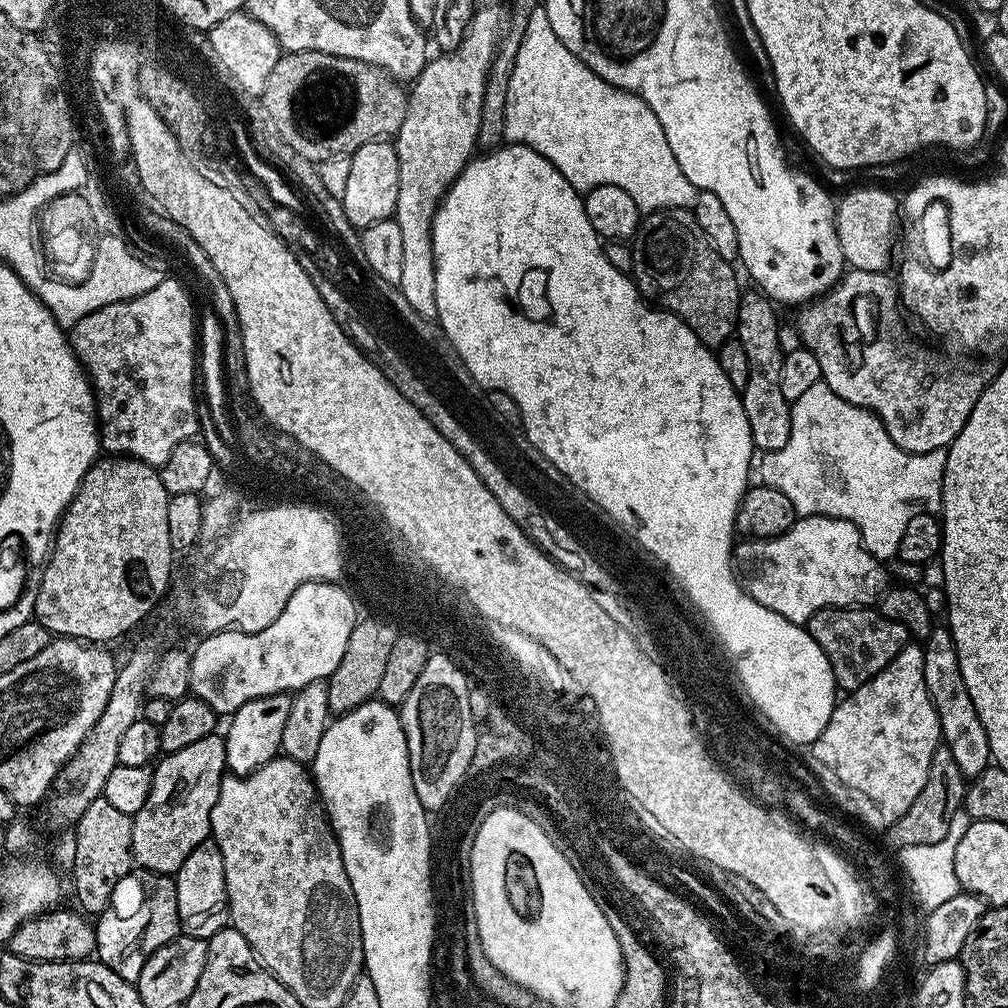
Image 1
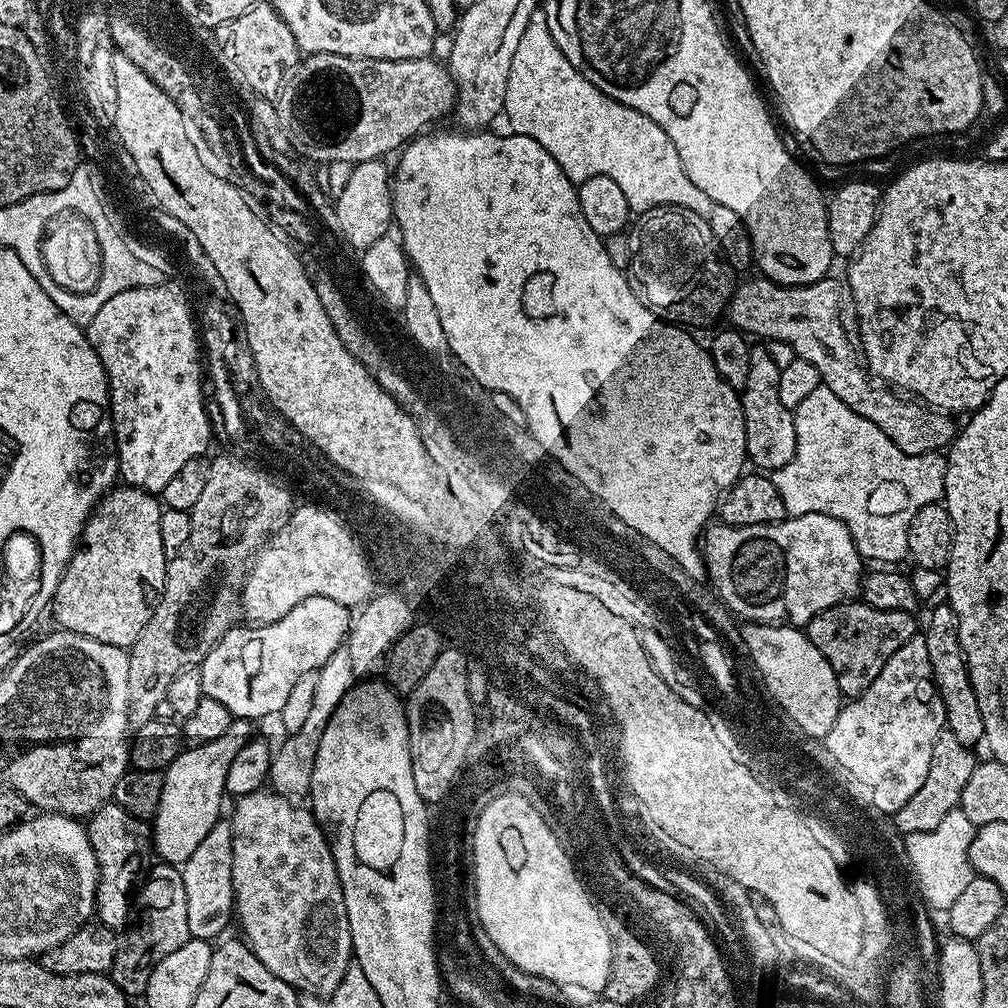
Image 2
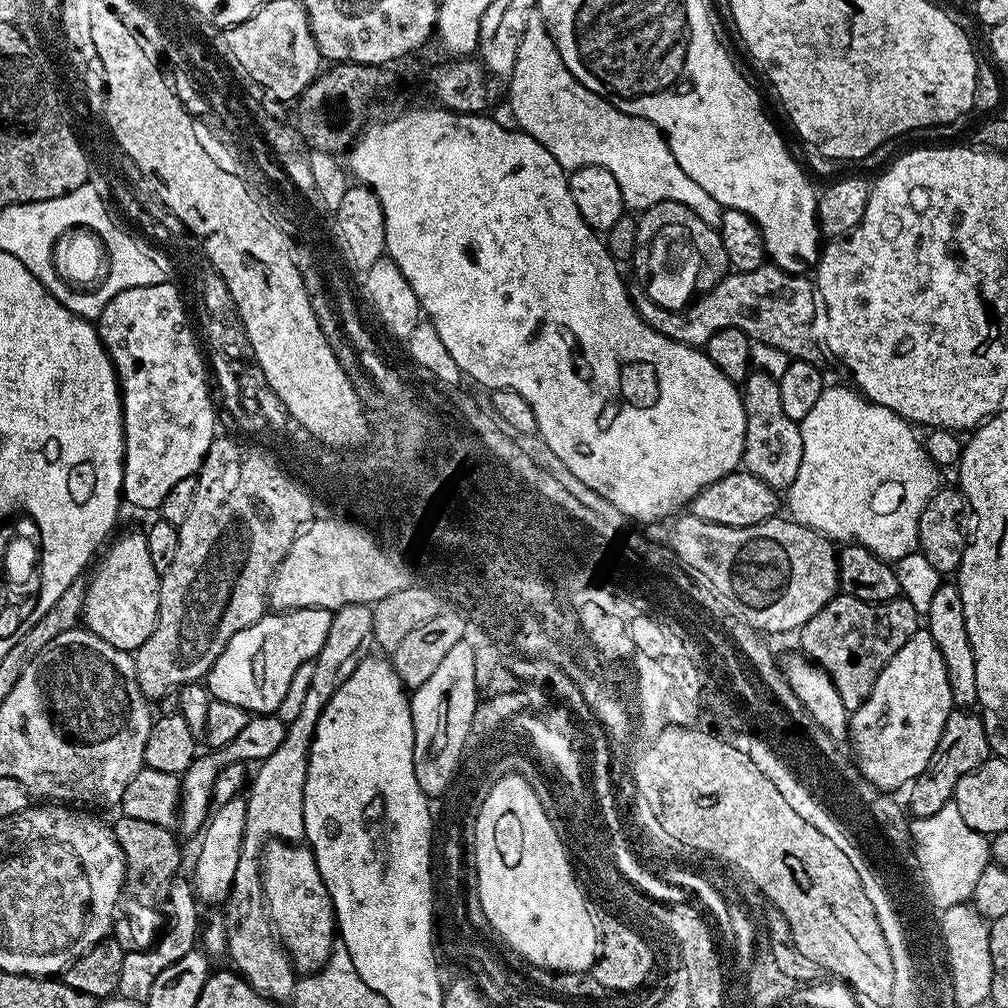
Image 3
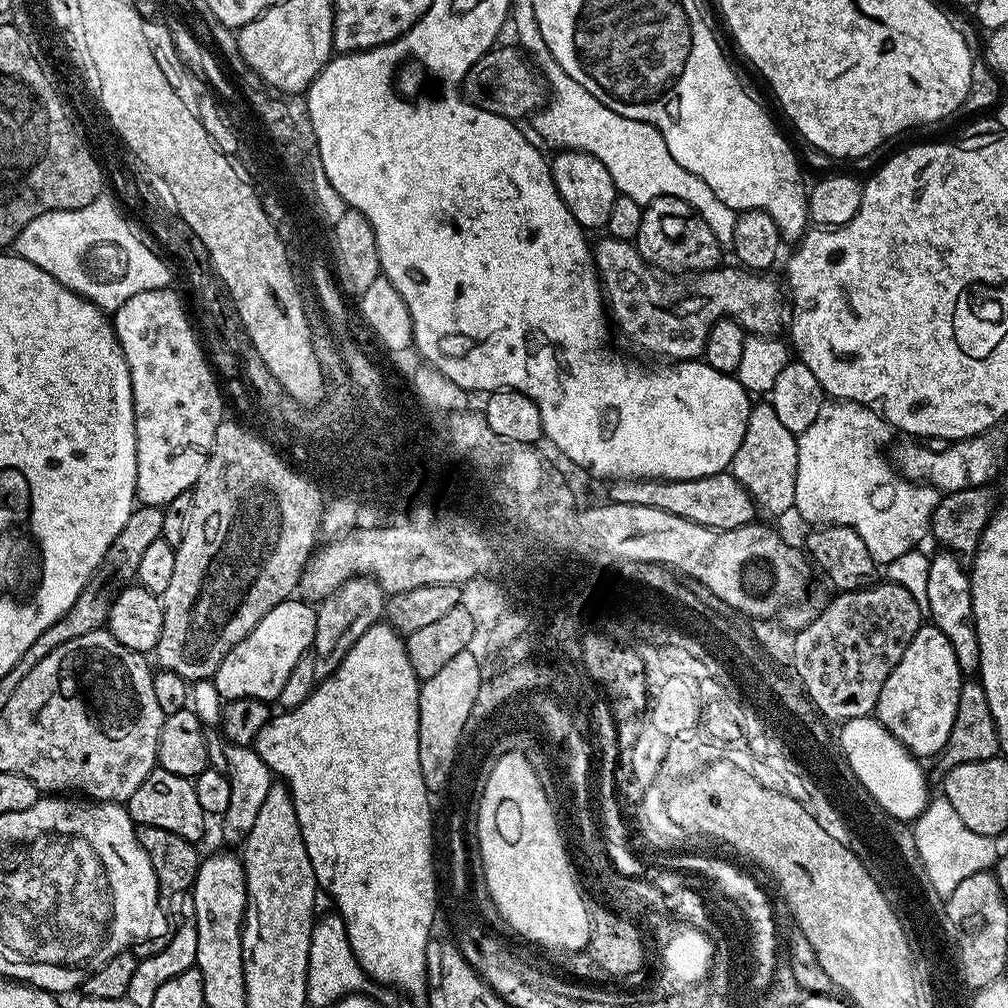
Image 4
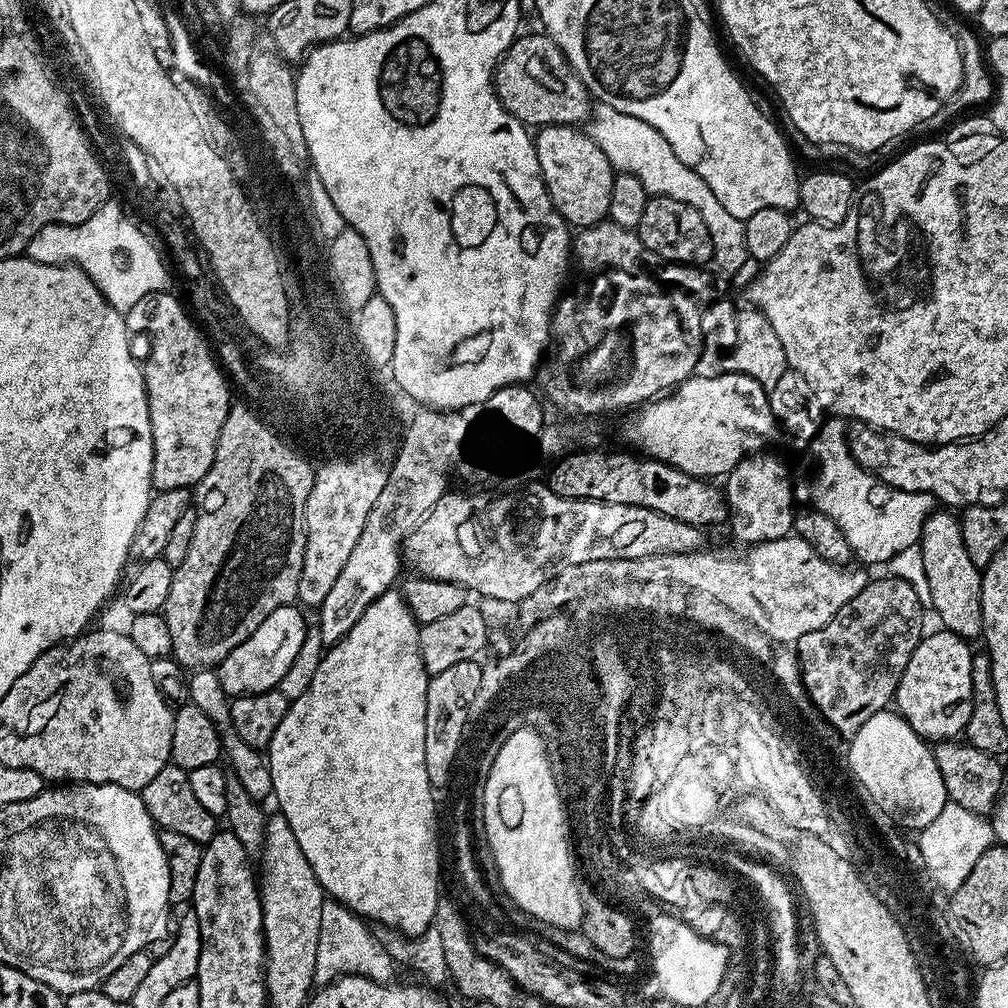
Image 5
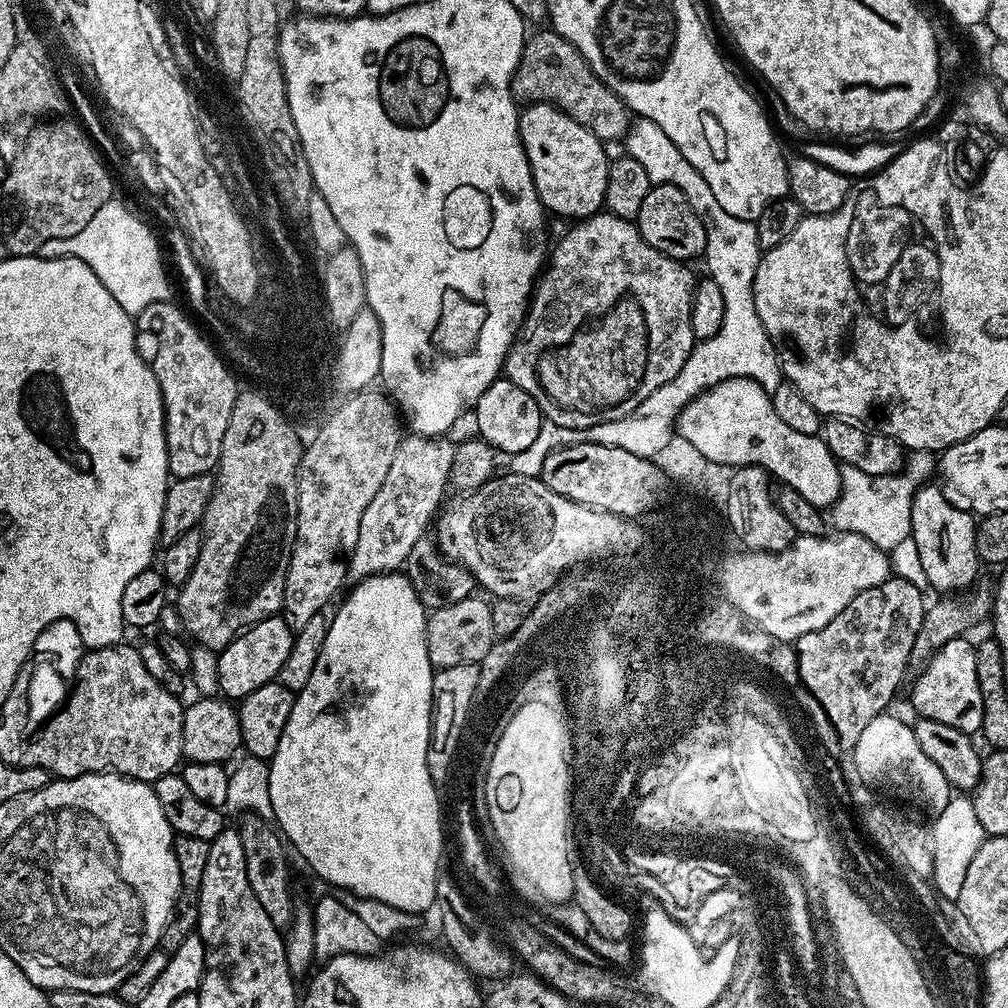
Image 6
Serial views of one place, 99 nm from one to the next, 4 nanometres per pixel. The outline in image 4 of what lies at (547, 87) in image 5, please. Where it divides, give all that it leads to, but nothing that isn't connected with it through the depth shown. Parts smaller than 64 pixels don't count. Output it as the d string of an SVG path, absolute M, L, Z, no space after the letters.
M493 47L492 51L487 52L466 74L462 85L463 95L472 104L480 108L490 110L494 114L504 116L513 122L523 121L523 116L531 117L533 114L541 111L546 103L546 81L540 75L535 63L519 47L512 48Z

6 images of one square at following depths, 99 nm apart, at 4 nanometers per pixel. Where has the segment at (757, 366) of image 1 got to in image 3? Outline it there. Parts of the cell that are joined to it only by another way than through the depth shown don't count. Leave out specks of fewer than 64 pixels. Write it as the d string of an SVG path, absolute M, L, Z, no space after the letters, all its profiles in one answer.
M753 370L744 380L742 395L746 414L743 467L762 478L766 486L786 490L794 478L798 478L798 466L802 466L802 434L799 423L791 420L782 406L780 381L770 374Z

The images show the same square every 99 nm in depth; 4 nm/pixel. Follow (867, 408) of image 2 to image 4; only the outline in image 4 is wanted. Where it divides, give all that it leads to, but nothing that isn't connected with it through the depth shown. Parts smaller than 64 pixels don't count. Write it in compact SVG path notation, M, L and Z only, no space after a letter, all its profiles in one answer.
M605 235L604 240L595 241L594 259L596 271L600 274L600 286L604 293L607 311L611 323L640 352L649 352L652 356L665 356L668 362L695 360L703 357L704 343L710 334L710 326L725 318L737 320L745 333L753 336L776 336L779 328L786 324L786 312L780 303L786 296L771 280L771 275L751 271L743 266L717 266L708 272L693 275L683 284L680 278L665 278L657 269L642 258L631 240L619 240Z

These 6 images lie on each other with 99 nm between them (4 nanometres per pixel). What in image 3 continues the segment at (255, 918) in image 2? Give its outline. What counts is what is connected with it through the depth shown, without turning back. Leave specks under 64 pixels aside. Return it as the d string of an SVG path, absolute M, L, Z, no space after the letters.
M271 840L264 845L264 854L260 862L260 881L264 887L268 918L272 921L272 927L280 943L292 958L293 968L300 974L318 972L330 958L332 948L338 942L338 933L336 911L326 890L326 882L322 882L322 874L318 874L318 862L314 858L312 849L300 842Z

